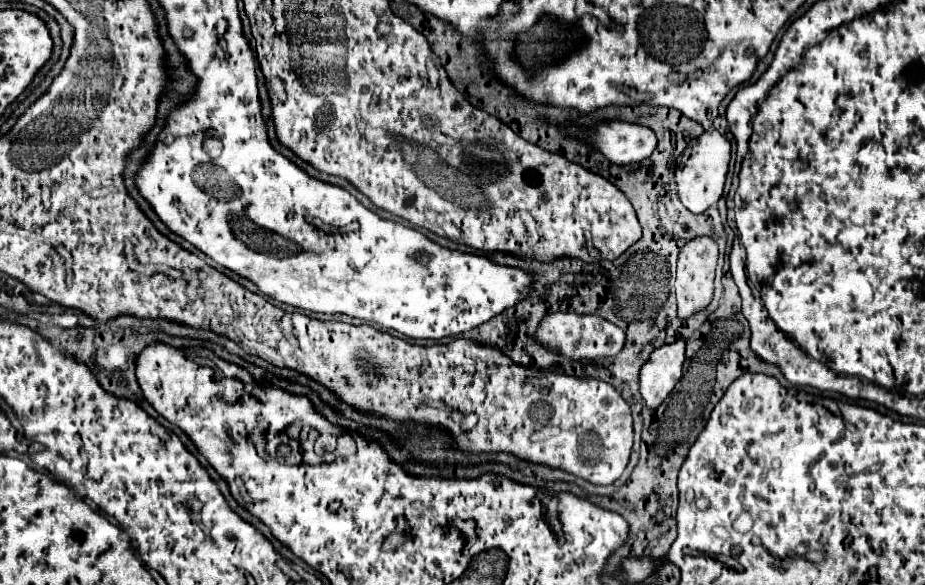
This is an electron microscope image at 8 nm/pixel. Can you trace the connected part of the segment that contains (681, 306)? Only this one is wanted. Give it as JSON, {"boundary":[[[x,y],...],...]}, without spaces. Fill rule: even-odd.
{"boundary":[[[701,236],[701,238],[695,238],[683,246],[679,260],[677,260],[677,278],[675,278],[677,316],[681,320],[687,320],[693,314],[697,314],[709,306],[709,302],[713,298],[715,266],[717,266],[717,244],[711,238]]]}

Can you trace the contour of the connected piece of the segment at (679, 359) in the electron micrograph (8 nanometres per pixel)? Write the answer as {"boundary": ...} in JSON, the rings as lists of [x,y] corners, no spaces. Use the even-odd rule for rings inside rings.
{"boundary":[[[677,340],[657,348],[651,358],[643,364],[639,386],[647,408],[657,410],[661,402],[669,396],[681,378],[681,368],[685,362],[685,342]]]}

